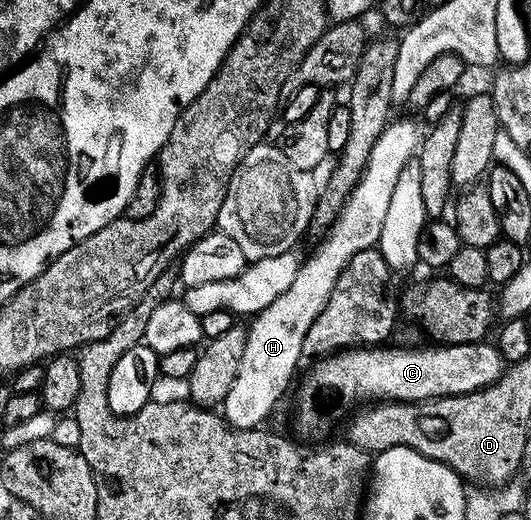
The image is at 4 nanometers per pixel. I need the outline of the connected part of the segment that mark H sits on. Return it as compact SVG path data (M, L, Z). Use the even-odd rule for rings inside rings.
M396 118L387 124L374 144L374 150L370 152L364 173L348 195L344 209L327 229L324 237L328 237L309 260L307 257L301 263L289 288L283 294L278 294L278 298L274 298L266 310L251 317L247 327L246 350L242 350L242 362L238 362L238 375L222 405L222 415L231 427L237 430L261 427L264 419L275 410L276 403L283 396L304 356L302 338L306 338L314 318L322 314L322 306L326 306L330 299L330 290L334 290L338 274L346 270L346 262L350 262L354 254L379 245L382 221L386 218L386 210L390 210L390 197L394 194L394 185L398 183L398 174L402 174L402 170L413 163L421 139L422 132L416 129L412 120Z

